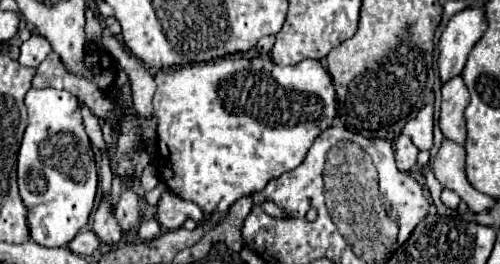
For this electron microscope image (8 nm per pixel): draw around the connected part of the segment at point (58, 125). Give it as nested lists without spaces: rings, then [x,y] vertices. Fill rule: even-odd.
[[[30,88],[26,92],[24,104],[28,108],[28,126],[18,152],[18,188],[20,188],[22,202],[28,208],[30,238],[40,246],[50,246],[50,248],[66,246],[78,234],[78,230],[88,222],[90,210],[94,206],[96,186],[98,186],[94,150],[82,124],[80,102],[74,94],[66,90]]]

